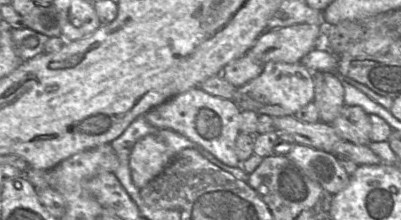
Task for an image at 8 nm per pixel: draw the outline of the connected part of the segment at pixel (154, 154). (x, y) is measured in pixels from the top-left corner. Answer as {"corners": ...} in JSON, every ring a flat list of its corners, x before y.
{"corners":[[146,135,133,146,129,167,133,183,140,190,168,166,176,154,155,135]]}

